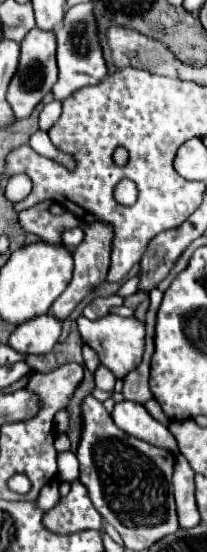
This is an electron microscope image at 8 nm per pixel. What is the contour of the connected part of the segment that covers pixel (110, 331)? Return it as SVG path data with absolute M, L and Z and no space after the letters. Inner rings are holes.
M105 315L97 321L89 321L87 317L79 317L77 319L79 325L79 333L83 343L87 343L89 347L95 349L95 353L99 355L99 361L111 369L111 373L115 377L123 377L125 373L129 373L131 369L135 369L141 363L141 355L143 355L143 343L145 343L145 325L141 321L137 321L135 317L119 317L119 315Z

